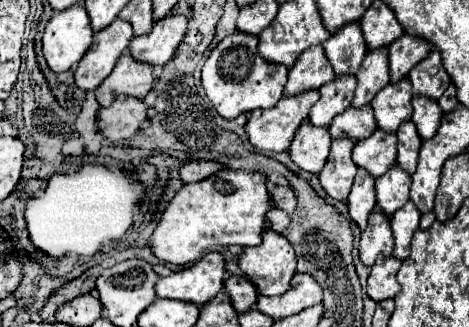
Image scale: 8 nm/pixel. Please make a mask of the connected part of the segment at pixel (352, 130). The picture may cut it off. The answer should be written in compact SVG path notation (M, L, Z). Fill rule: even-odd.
M370 104L360 110L348 108L344 116L336 116L336 120L332 120L328 130L332 138L350 138L354 142L368 138L376 130L376 122L374 122Z

